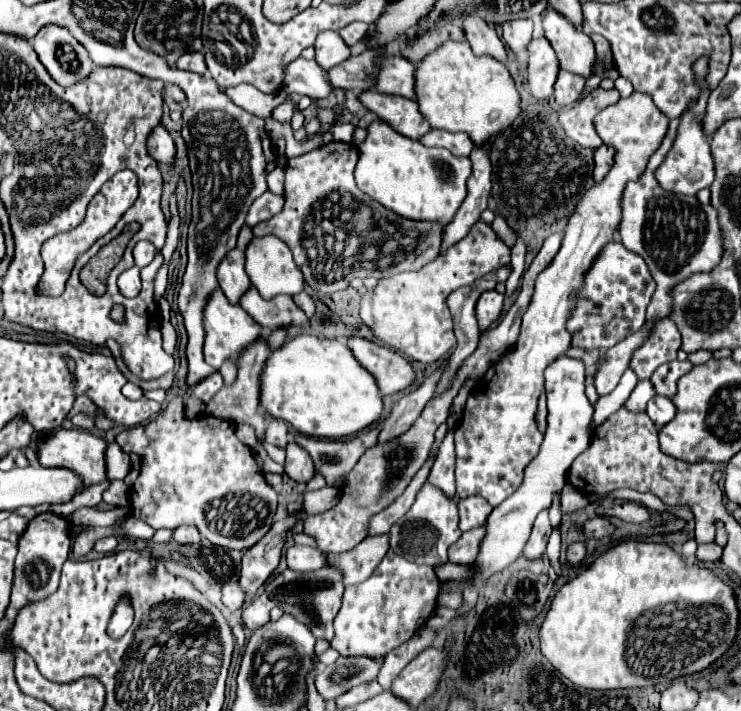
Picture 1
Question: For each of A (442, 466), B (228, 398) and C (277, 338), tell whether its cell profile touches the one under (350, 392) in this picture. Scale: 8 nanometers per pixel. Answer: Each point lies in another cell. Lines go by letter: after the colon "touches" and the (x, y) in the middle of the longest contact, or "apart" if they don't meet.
A: apart
B: touches (260, 388)
C: touches (281, 344)

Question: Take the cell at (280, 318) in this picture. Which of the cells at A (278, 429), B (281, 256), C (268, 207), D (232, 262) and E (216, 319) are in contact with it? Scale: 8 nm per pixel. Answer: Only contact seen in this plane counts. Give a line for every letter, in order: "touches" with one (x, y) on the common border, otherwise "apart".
A: apart
B: touches (272, 297)
C: apart
D: touches (243, 294)
E: touches (251, 317)

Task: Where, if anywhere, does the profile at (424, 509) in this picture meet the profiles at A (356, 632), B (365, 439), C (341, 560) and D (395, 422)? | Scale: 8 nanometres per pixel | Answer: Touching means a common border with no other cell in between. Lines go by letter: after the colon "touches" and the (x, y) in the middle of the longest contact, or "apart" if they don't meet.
A: touches (408, 559)
B: apart
C: touches (388, 540)
D: apart

